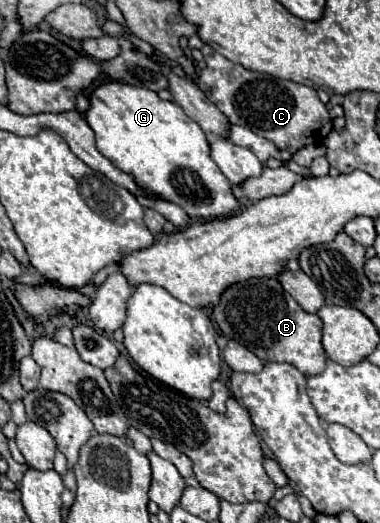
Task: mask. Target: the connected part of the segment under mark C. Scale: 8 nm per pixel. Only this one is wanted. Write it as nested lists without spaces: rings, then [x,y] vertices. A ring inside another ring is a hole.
[[[207,44],[201,48],[201,52],[207,66],[201,70],[197,86],[227,116],[231,124],[245,126],[271,140],[279,150],[287,150],[291,154],[307,144],[321,144],[331,132],[333,124],[329,112],[319,100],[315,88],[245,70],[243,66],[229,62]]]

